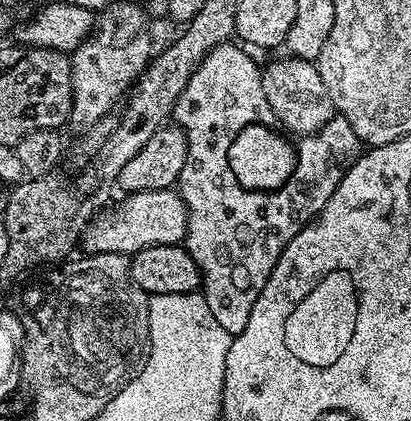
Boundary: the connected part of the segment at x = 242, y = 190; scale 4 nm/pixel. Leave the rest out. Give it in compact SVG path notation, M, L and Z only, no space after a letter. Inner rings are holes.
M237 42L215 45L191 74L171 115L176 127L182 128L187 138L187 160L183 162L181 177L176 182L189 215L183 246L191 258L195 258L195 266L199 266L203 295L215 322L219 322L219 326L223 326L223 330L227 330L232 337L238 336L243 326L247 326L251 306L255 306L287 242L291 242L291 238L299 234L299 230L303 230L308 221L325 209L325 203L331 194L335 194L347 169L363 155L361 139L355 130L351 130L349 123L337 114L321 125L315 134L306 135L301 145L297 144L294 148L289 143L287 150L295 150L290 154L289 160L287 154L279 154L277 164L265 164L263 168L255 168L251 174L239 174L239 166L233 162L233 144L237 144L239 136L245 130L262 128L264 124L272 125L275 120L271 106L263 94L262 69L257 69L256 62L248 54L250 55Z

